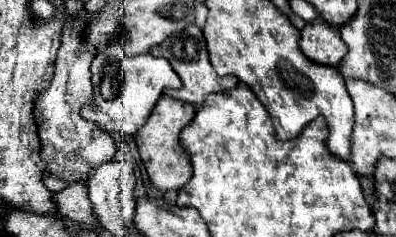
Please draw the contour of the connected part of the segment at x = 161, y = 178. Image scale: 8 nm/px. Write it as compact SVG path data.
M161 95L161 99L157 101L147 123L135 135L135 143L137 143L137 149L139 149L141 161L147 167L149 179L151 179L153 187L159 189L161 193L171 191L171 189L177 191L181 185L185 185L191 179L191 163L189 163L187 153L179 145L179 133L185 125L191 123L193 117L195 117L195 107L191 103L181 103L173 97Z

